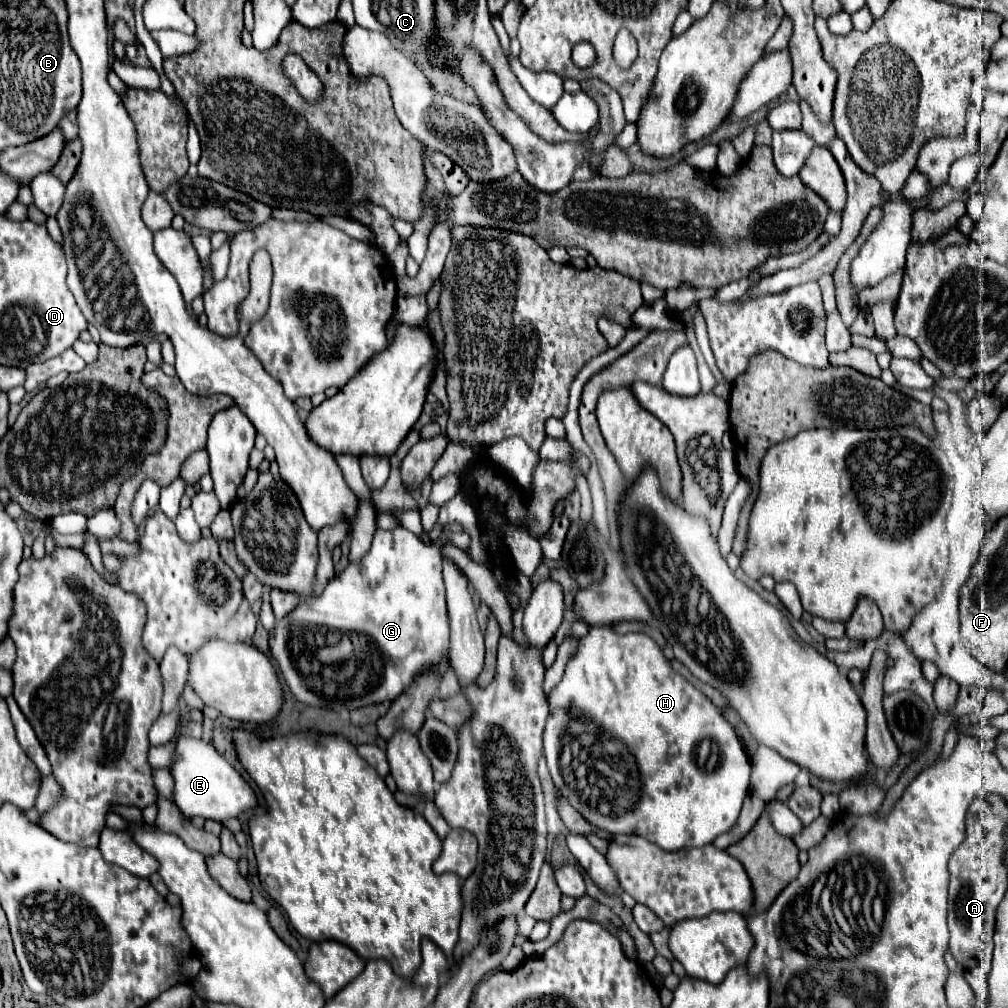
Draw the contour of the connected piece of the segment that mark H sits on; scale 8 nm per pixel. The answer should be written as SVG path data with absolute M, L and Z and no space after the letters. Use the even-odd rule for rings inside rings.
M591 627L589 635L581 637L579 651L567 663L561 683L549 693L549 717L543 731L543 749L555 787L591 825L611 835L641 835L667 851L701 847L729 831L735 825L741 803L749 793L751 765L735 729L699 689L671 669L659 645L645 633L619 635L611 627ZM573 711L575 717L593 719L609 737L599 733L599 729L591 737L577 737L579 743L583 743L581 739L587 739L587 745L581 747L581 757L571 767L563 767L561 773L561 737L567 733ZM595 769L603 771L603 777L587 777Z

